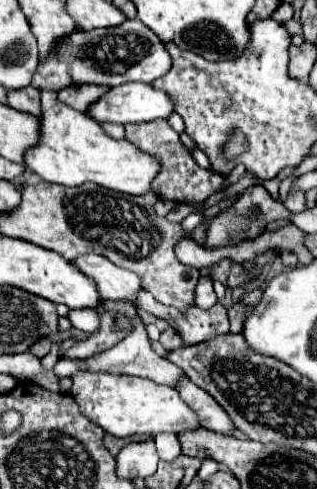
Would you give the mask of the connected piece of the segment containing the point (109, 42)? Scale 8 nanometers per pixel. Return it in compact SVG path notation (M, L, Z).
M138 19L124 21L120 27L76 31L70 37L56 43L54 53L40 61L34 87L60 91L72 85L94 83L94 85L122 85L128 81L152 83L154 79L166 75L172 67L172 59L166 51L166 45L158 39L154 31L144 27Z

